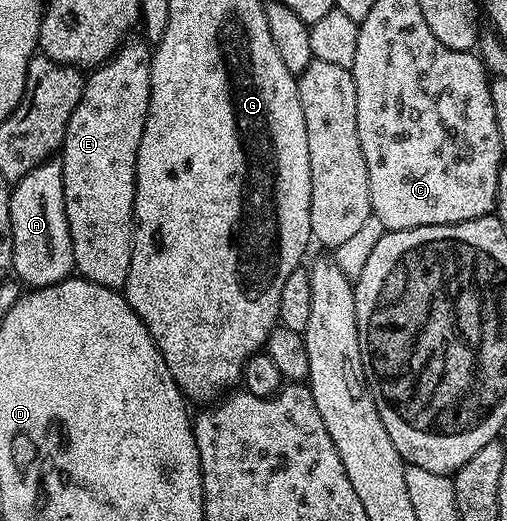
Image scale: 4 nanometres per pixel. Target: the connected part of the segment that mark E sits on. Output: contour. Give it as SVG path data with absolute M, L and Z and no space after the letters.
M125 39L112 59L105 60L100 67L87 73L82 98L78 106L74 106L74 114L70 114L70 122L64 135L64 146L58 153L62 166L66 222L70 230L70 242L76 263L75 271L83 279L98 282L98 286L117 290L123 289L130 274L136 163L138 146L142 142L142 130L146 126L146 114L150 106L152 73L152 52L149 45L143 39L132 39Z

